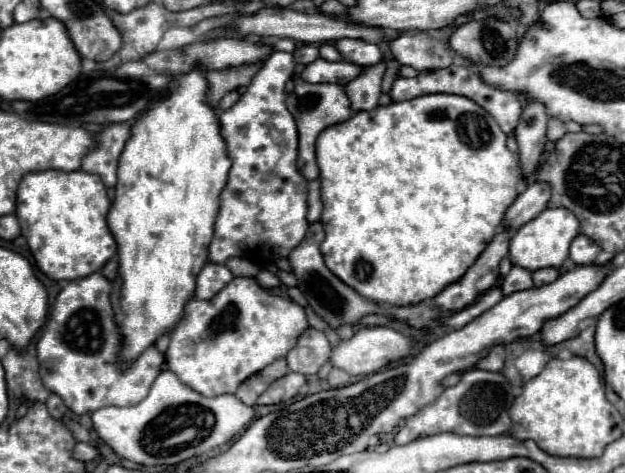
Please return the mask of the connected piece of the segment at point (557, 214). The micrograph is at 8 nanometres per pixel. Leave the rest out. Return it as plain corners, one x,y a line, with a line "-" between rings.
545,208
537,218
529,220
525,226
513,232
513,238
509,242
509,256
515,266
521,266
529,272
541,270
541,268
559,268
567,254
571,240
579,234
579,222
567,208

